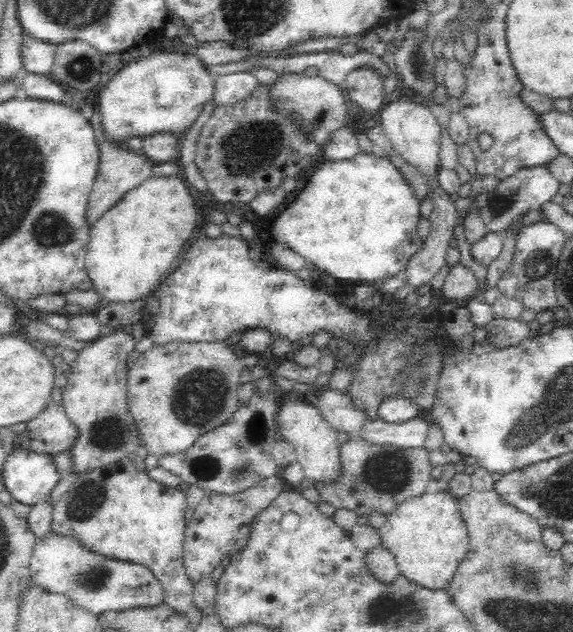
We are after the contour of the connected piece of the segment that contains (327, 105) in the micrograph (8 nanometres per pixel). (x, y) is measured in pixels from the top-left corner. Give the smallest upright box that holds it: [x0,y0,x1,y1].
[272,73,348,146]

